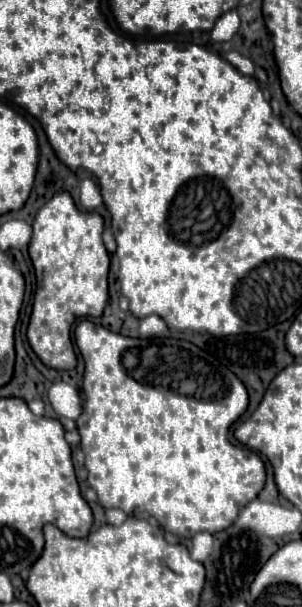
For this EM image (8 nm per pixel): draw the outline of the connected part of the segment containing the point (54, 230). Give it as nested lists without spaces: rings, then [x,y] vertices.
[[[57,193],[33,221],[29,257],[35,267],[37,291],[27,339],[35,355],[53,369],[73,369],[77,357],[71,343],[71,327],[83,317],[101,317],[107,305],[109,255],[103,245],[103,219],[99,213],[79,211],[71,195]]]

